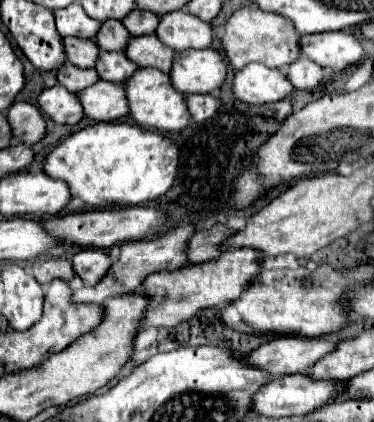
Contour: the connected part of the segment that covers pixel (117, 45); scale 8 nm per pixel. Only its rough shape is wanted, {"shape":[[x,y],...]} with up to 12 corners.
{"shape":[[105,20],[93,40],[101,50],[125,50],[129,32]]}

